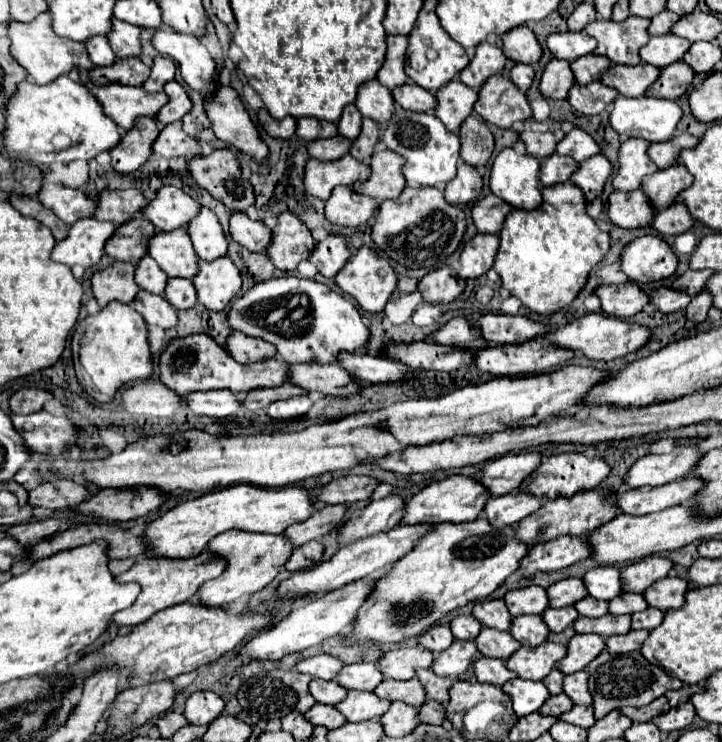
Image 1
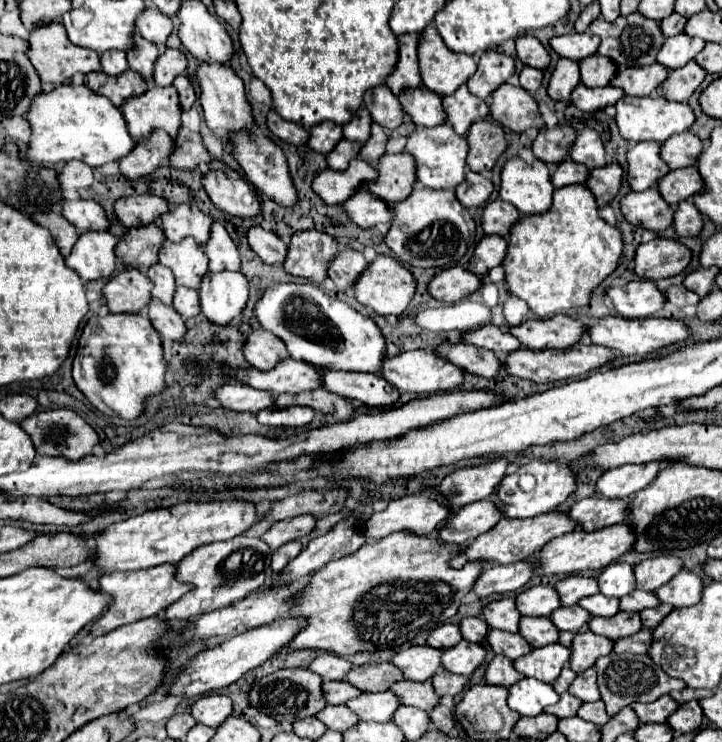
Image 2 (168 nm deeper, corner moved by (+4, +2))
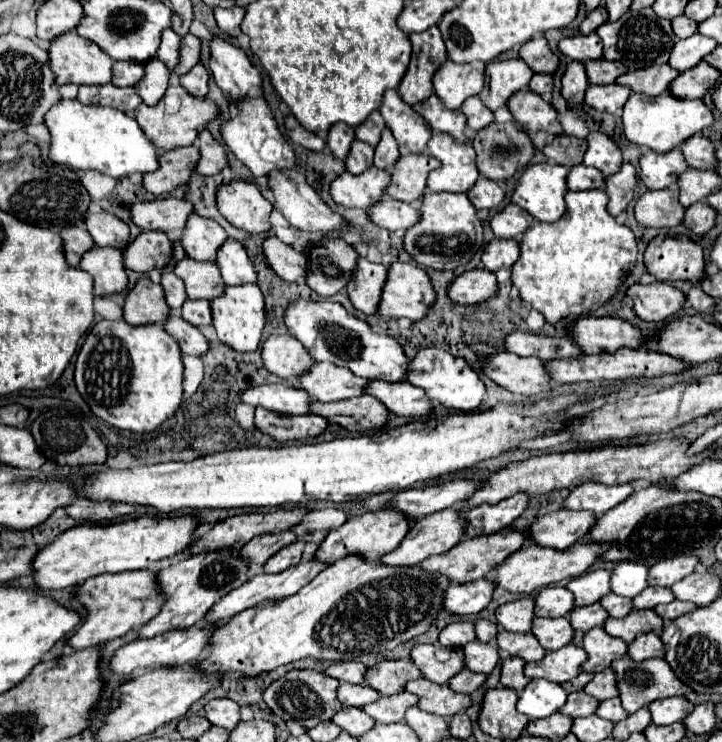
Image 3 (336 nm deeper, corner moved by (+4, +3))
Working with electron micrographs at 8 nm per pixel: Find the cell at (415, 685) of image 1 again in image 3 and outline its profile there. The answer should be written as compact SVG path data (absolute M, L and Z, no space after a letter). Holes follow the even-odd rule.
M427 678L407 682L405 690L419 696L421 710L445 716L447 720L451 720L459 712L465 712L471 706L471 696L457 694L447 684L435 684Z

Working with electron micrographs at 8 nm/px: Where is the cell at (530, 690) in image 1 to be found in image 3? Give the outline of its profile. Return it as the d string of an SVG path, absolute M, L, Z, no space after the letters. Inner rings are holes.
M531 680L519 696L517 710L521 714L527 714L531 720L549 718L567 702L567 696L569 694L563 690L561 684L549 680Z

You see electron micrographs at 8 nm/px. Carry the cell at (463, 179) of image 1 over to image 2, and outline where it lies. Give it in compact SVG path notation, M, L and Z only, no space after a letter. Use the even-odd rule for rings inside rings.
M467 169L463 183L455 187L455 197L469 209L483 205L489 199L491 191L493 191L493 183L485 175Z

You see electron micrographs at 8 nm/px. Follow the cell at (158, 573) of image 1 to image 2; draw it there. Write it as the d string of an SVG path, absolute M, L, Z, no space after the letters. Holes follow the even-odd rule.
M165 563L161 567L151 567L149 571L125 571L125 573L111 573L109 583L107 575L101 577L101 591L109 593L113 597L113 605L93 623L91 635L99 637L105 635L117 627L129 625L133 621L145 619L159 615L163 609L167 609L171 603L175 603L181 595L189 591L189 583L177 581L177 565L175 563Z

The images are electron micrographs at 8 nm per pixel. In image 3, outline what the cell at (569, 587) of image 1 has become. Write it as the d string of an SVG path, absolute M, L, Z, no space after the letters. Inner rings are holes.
M593 570L583 576L573 578L567 588L575 594L575 606L589 606L599 602L603 596L611 594L611 572Z

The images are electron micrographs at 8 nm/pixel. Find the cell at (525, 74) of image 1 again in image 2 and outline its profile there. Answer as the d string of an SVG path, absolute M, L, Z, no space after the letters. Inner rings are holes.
M523 67L523 71L519 73L519 85L527 91L527 93L535 93L539 89L543 81L543 73L539 69L533 69L533 67Z

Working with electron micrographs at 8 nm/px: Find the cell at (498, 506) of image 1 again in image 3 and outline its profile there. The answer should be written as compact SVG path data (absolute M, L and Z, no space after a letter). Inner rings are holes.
M451 508L429 514L417 522L413 522L409 528L409 534L403 538L403 542L393 552L381 556L379 562L385 566L415 566L417 562L423 562L425 558L441 554L441 552L449 550L451 546L455 546L461 540L461 526L465 526L465 518Z

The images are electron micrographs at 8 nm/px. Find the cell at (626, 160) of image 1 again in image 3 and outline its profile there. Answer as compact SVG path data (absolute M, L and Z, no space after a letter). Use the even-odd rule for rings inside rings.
M671 150L669 154L657 154L657 152L647 152L639 160L641 166L641 182L649 190L661 190L661 188L673 188L677 184L677 178L689 168L683 152Z

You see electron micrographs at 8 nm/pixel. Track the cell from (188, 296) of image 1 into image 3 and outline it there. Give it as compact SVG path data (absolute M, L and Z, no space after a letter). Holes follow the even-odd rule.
M187 300L183 310L183 320L193 326L209 326L211 324L211 302L205 300Z

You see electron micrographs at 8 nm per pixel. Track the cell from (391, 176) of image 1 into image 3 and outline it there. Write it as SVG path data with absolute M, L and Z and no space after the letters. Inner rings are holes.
M427 154L401 156L397 166L393 168L393 180L387 188L387 194L401 202L413 202L423 198L427 188L427 176L439 166L441 162Z

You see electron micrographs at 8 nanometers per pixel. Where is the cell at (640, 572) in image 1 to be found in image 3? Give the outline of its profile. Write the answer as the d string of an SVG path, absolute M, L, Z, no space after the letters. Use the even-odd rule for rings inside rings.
M697 556L665 558L649 568L649 584L651 586L673 586L675 582L695 572L697 564L699 564Z

